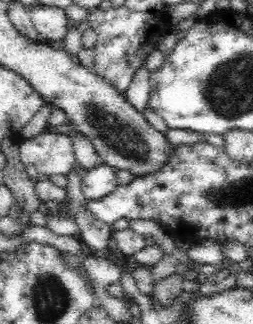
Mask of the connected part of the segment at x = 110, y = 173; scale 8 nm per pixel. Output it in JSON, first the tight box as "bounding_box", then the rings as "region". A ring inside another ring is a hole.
{"bounding_box":[81,163,118,200],"region":[[[104,163],[89,169],[83,175],[81,190],[87,200],[102,199],[118,187],[116,169]]]}

